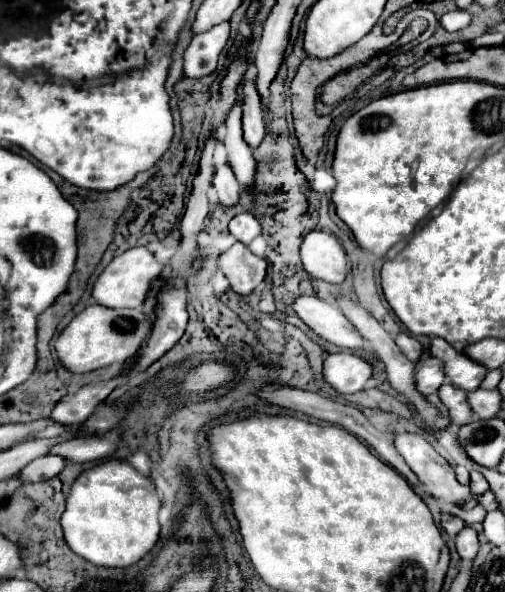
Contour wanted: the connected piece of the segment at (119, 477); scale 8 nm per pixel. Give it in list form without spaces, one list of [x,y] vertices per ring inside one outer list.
[[[108,459],[82,471],[72,483],[60,525],[76,555],[102,567],[128,567],[158,541],[158,511],[160,497],[152,479],[136,471],[126,459]]]

